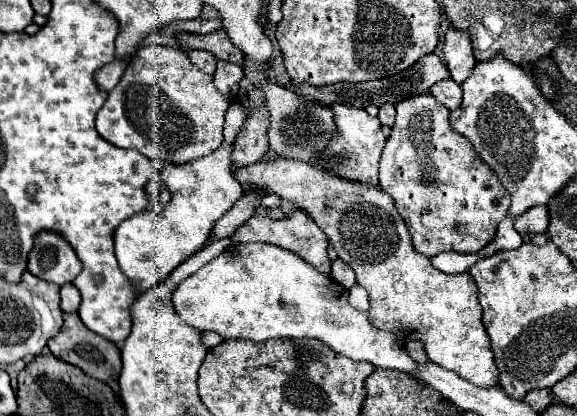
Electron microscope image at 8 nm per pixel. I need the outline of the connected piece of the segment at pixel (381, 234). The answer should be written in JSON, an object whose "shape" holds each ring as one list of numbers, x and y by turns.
{"shape":[[273,159,273,161,261,161,249,167,241,167,235,171,235,179,241,185,263,187,279,195,281,199,289,199,311,215,311,219,329,237,339,259,345,261,355,271,357,283,367,289,371,301,369,323,375,329,393,333,399,345,405,345,413,339,421,341,425,345,429,361,457,373,459,377,467,379,477,387,495,387,499,383,497,379,499,371,493,361,489,337,481,323,481,305,477,299,475,281,471,279,469,273,445,275,437,271,425,255,413,251,411,235,405,227,405,221,399,217,393,197,389,197,389,193,385,193,379,185,369,187,351,179,337,179,337,175,329,175,319,167,291,159]]}

